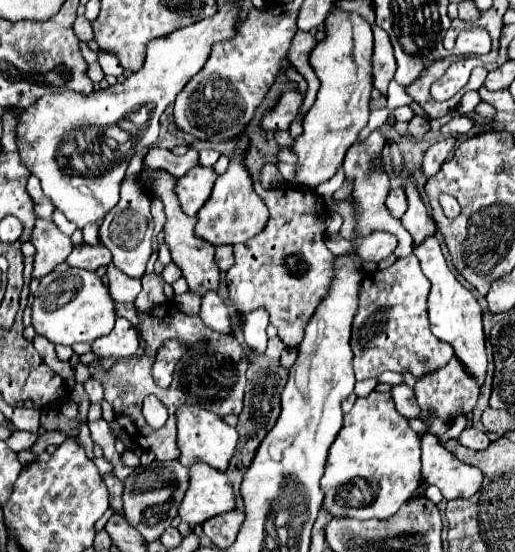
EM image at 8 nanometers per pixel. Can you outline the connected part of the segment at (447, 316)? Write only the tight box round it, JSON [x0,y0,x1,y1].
[413,236,487,384]

